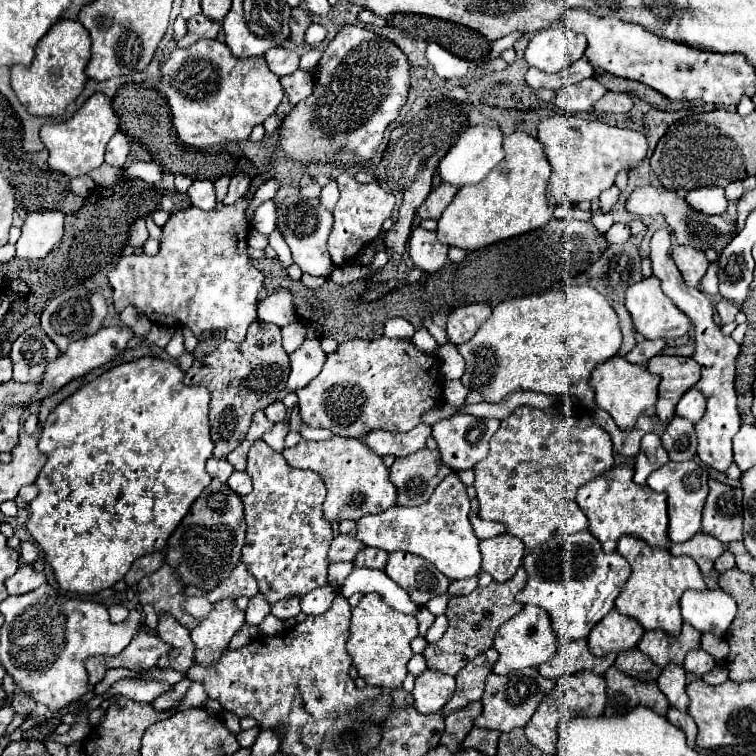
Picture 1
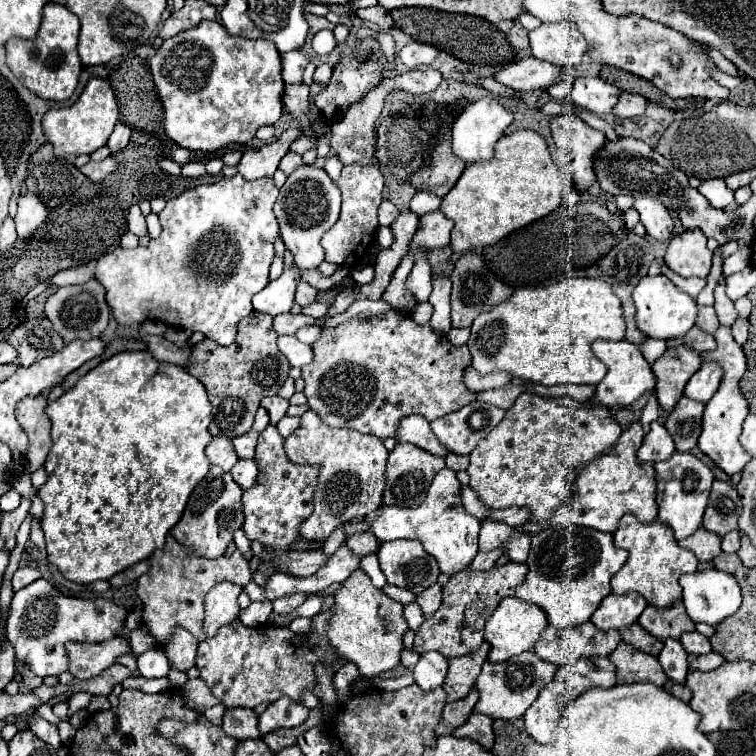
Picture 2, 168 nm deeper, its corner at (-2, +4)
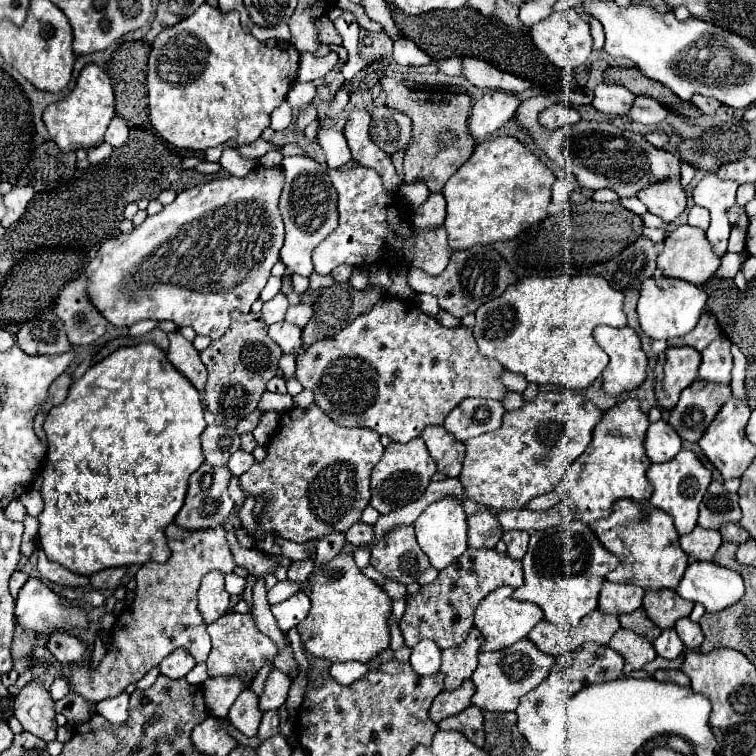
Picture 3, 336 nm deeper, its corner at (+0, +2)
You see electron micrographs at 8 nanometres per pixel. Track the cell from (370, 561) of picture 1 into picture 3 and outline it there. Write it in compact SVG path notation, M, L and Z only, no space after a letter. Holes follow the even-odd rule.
M356 523L352 525L352 529L348 529L346 535L346 541L354 543L354 545L362 545L362 543L370 543L372 541L372 525L366 525L366 523Z

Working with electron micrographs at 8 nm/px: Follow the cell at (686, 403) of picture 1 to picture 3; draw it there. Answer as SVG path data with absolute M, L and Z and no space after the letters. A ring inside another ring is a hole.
M720 335L702 351L702 363L698 369L698 379L728 385L730 383L730 371L732 371L730 341L728 341L728 337Z

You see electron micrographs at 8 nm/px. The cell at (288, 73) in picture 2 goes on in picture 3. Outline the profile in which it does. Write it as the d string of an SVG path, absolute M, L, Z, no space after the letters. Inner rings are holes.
M284 99L282 105L272 111L270 119L272 119L270 127L272 127L274 131L282 131L282 129L286 129L286 127L290 125L290 121L292 121L292 107L290 107L288 99Z

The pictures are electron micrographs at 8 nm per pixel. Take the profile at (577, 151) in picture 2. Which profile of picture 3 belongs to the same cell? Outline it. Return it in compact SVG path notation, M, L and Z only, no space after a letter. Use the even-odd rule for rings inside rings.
M554 105L554 107L548 107L544 109L540 115L538 115L538 121L544 129L548 131L556 131L564 125L576 125L580 121L580 115L576 109L568 107L568 105Z

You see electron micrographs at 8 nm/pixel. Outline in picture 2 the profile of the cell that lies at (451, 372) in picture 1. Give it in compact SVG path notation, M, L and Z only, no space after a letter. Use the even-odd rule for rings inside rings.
M460 327L460 329L450 329L450 333L448 333L448 339L450 339L450 343L452 345L456 345L456 347L460 347L460 345L464 345L466 341L468 341L468 337L470 337L470 329L468 327Z

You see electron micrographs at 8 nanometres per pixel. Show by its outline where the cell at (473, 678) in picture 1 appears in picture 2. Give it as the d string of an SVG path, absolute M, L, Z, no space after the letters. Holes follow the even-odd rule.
M484 641L474 653L448 661L448 675L442 685L448 701L458 701L468 695L468 691L476 683L476 677L480 675L482 663L486 661L488 653L490 653L490 643Z

